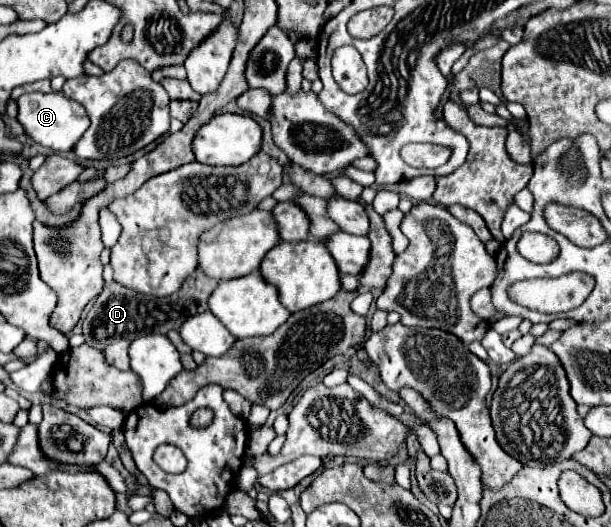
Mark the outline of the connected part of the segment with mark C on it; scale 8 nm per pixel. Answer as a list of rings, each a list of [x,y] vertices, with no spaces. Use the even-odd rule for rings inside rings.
[[[27,93],[19,97],[17,105],[19,105],[17,121],[25,127],[25,133],[33,141],[57,153],[69,153],[75,147],[75,143],[81,139],[81,135],[89,129],[89,117],[85,107],[65,97],[63,93]]]

